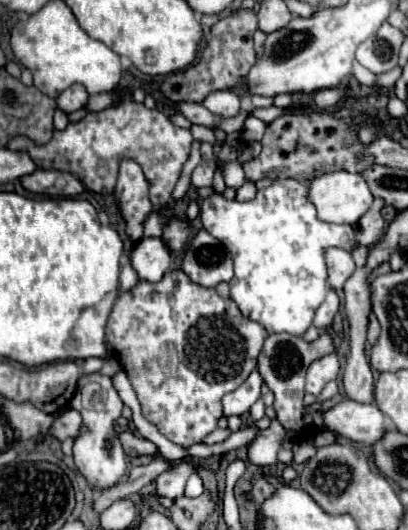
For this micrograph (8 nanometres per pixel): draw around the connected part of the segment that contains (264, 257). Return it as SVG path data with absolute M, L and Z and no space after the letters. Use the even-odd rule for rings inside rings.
M291 178L275 180L269 188L259 190L251 202L225 200L213 194L201 200L201 220L203 228L233 254L235 276L229 282L233 302L243 316L259 322L269 334L305 334L325 300L327 268L323 250L327 246L351 250L355 244L353 226L319 220L307 200L307 184Z

